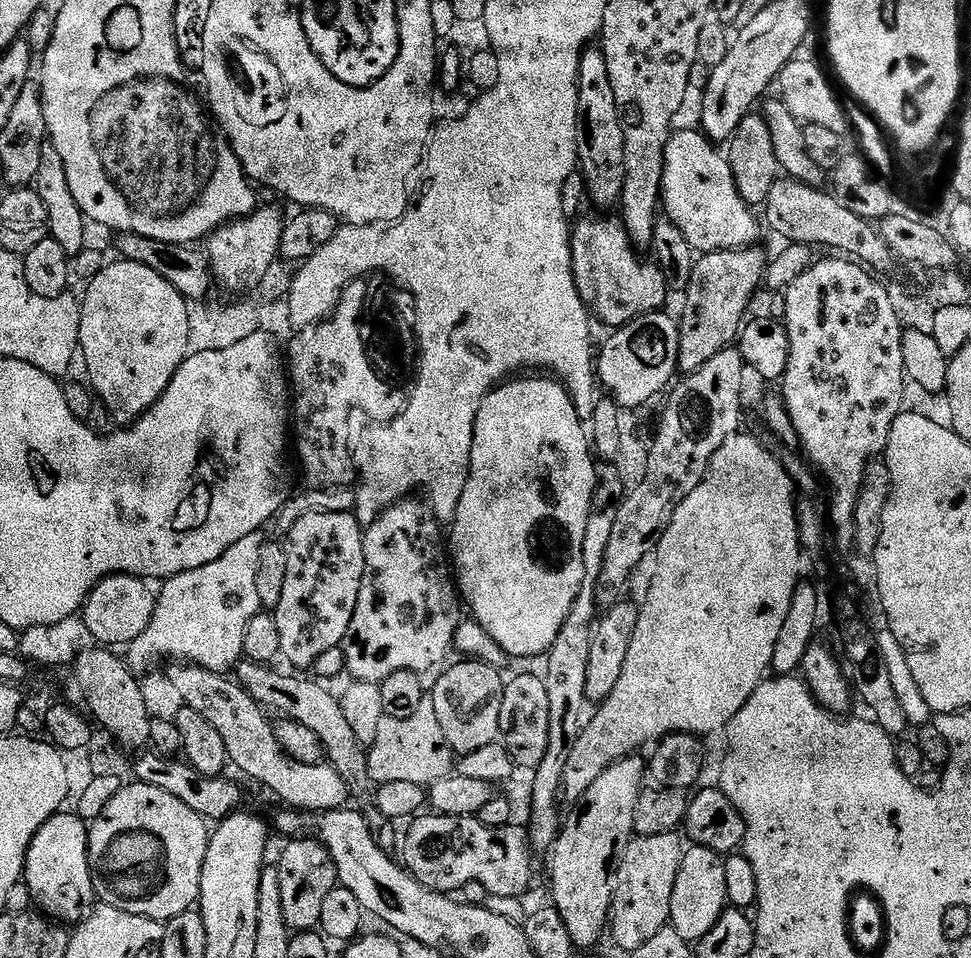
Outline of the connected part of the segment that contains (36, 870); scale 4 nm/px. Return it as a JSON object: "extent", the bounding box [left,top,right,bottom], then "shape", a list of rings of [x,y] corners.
{"extent":[22,810,98,926],"shape":[[[68,810],[57,812],[40,827],[38,834],[34,834],[26,854],[22,877],[23,883],[28,885],[35,907],[43,915],[65,926],[79,924],[98,900],[88,861],[89,825],[79,815],[71,814]]]}

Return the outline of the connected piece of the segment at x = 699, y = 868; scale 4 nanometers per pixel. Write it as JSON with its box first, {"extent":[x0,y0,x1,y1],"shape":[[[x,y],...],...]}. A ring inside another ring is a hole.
{"extent":[670,847,727,942],"shape":[[[689,847],[678,870],[678,882],[674,882],[674,898],[670,898],[670,926],[683,940],[699,942],[714,930],[714,922],[727,907],[724,856],[709,848]]]}

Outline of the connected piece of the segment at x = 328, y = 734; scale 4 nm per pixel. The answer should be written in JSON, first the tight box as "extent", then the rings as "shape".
{"extent":[234,660,402,855],"shape":[[[242,660],[237,664],[234,674],[237,683],[241,684],[261,707],[268,710],[272,708],[280,712],[281,717],[293,720],[295,724],[306,726],[308,730],[314,730],[314,734],[318,734],[327,763],[333,764],[338,774],[342,774],[348,784],[349,797],[356,810],[366,818],[371,836],[384,853],[388,855],[397,853],[402,844],[400,833],[398,834],[396,830],[395,821],[388,818],[377,806],[376,796],[379,785],[370,777],[368,753],[365,745],[358,742],[354,730],[350,730],[350,722],[346,722],[346,714],[342,710],[339,697],[333,695],[327,689],[329,688],[327,685],[315,679],[300,680],[272,670],[274,669],[267,665]]]}

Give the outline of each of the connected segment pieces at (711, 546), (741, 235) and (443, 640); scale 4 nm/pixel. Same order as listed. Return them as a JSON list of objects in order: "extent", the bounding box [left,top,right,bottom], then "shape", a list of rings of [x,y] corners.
[{"extent":[561,434,802,802],"shape":[[[737,434],[726,438],[722,442],[722,446],[714,454],[714,458],[708,463],[708,471],[704,474],[704,481],[690,494],[690,498],[686,498],[678,506],[678,510],[674,514],[674,518],[670,522],[670,526],[666,530],[666,534],[660,539],[660,545],[656,547],[654,553],[654,561],[656,560],[656,573],[652,576],[652,585],[648,588],[648,597],[645,598],[644,604],[639,605],[640,617],[638,618],[638,626],[634,626],[634,638],[630,638],[630,651],[626,653],[626,663],[622,666],[622,678],[618,678],[617,684],[614,686],[614,694],[610,694],[610,698],[599,701],[596,713],[592,716],[592,721],[589,722],[588,728],[584,728],[580,732],[580,737],[576,736],[571,741],[571,749],[569,752],[569,761],[566,762],[565,773],[562,776],[561,786],[563,788],[562,796],[566,801],[575,802],[582,798],[582,794],[586,794],[586,790],[590,790],[590,786],[594,786],[594,782],[598,782],[598,778],[605,770],[614,762],[624,760],[627,756],[639,753],[640,747],[643,744],[651,745],[653,742],[659,742],[665,736],[673,732],[691,732],[693,736],[701,738],[707,737],[707,732],[716,732],[727,729],[728,723],[734,718],[734,714],[738,714],[738,710],[742,710],[742,706],[746,706],[746,702],[750,698],[750,694],[754,694],[754,690],[758,690],[758,686],[764,683],[766,677],[769,675],[772,659],[774,658],[774,642],[778,642],[778,633],[781,632],[782,626],[786,626],[786,614],[790,614],[790,602],[794,598],[794,590],[802,582],[800,576],[800,556],[802,557],[802,549],[800,546],[800,521],[798,519],[798,501],[797,493],[794,491],[792,479],[789,478],[788,472],[785,470],[783,463],[778,459],[775,460],[758,441],[752,436],[744,436],[745,434]]]},{"extent":[662,127,761,254],"shape":[[[695,127],[684,128],[681,130],[673,131],[671,138],[668,139],[668,145],[664,151],[664,190],[662,193],[662,212],[667,219],[672,220],[674,226],[681,230],[682,234],[686,236],[686,242],[689,246],[693,248],[697,253],[703,254],[706,252],[721,252],[722,250],[730,250],[731,248],[746,248],[757,243],[756,240],[760,236],[760,224],[761,221],[758,219],[756,221],[756,216],[753,209],[747,204],[747,202],[740,196],[740,191],[738,186],[734,182],[734,174],[732,173],[732,168],[728,164],[727,155],[723,151],[720,152],[715,143],[709,140],[707,136],[704,135],[703,131],[697,130]]]},{"extent":[342,498,462,684],"shape":[[[403,498],[385,509],[376,521],[364,528],[364,577],[362,578],[362,590],[358,590],[358,606],[354,606],[354,618],[350,622],[350,630],[346,634],[342,645],[345,652],[345,666],[347,675],[352,675],[353,681],[362,684],[379,684],[381,680],[390,678],[390,674],[399,672],[414,672],[425,674],[435,664],[443,665],[448,651],[453,651],[456,642],[456,631],[462,623],[460,616],[460,604],[462,608],[462,597],[458,591],[457,581],[454,579],[454,568],[450,563],[449,553],[446,551],[446,540],[440,537],[442,524],[436,519],[436,514],[427,503],[424,504],[416,498]]]}]

